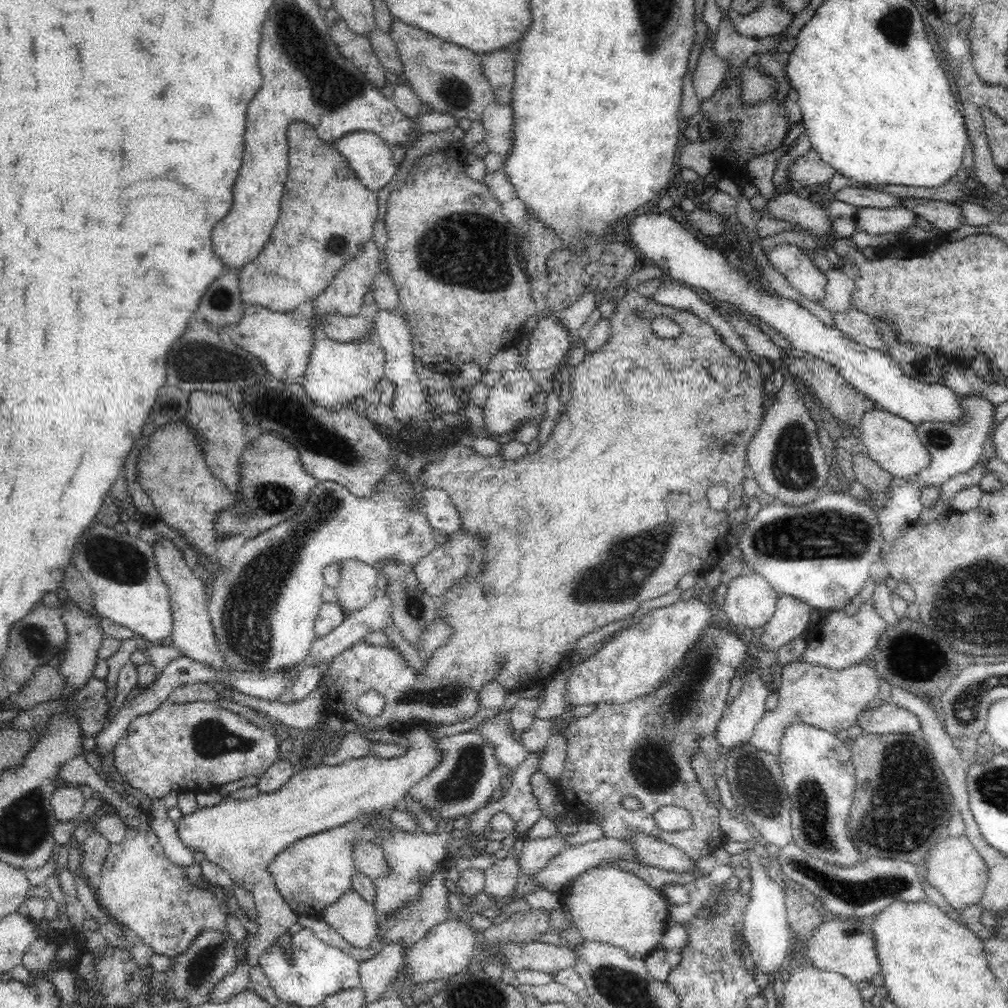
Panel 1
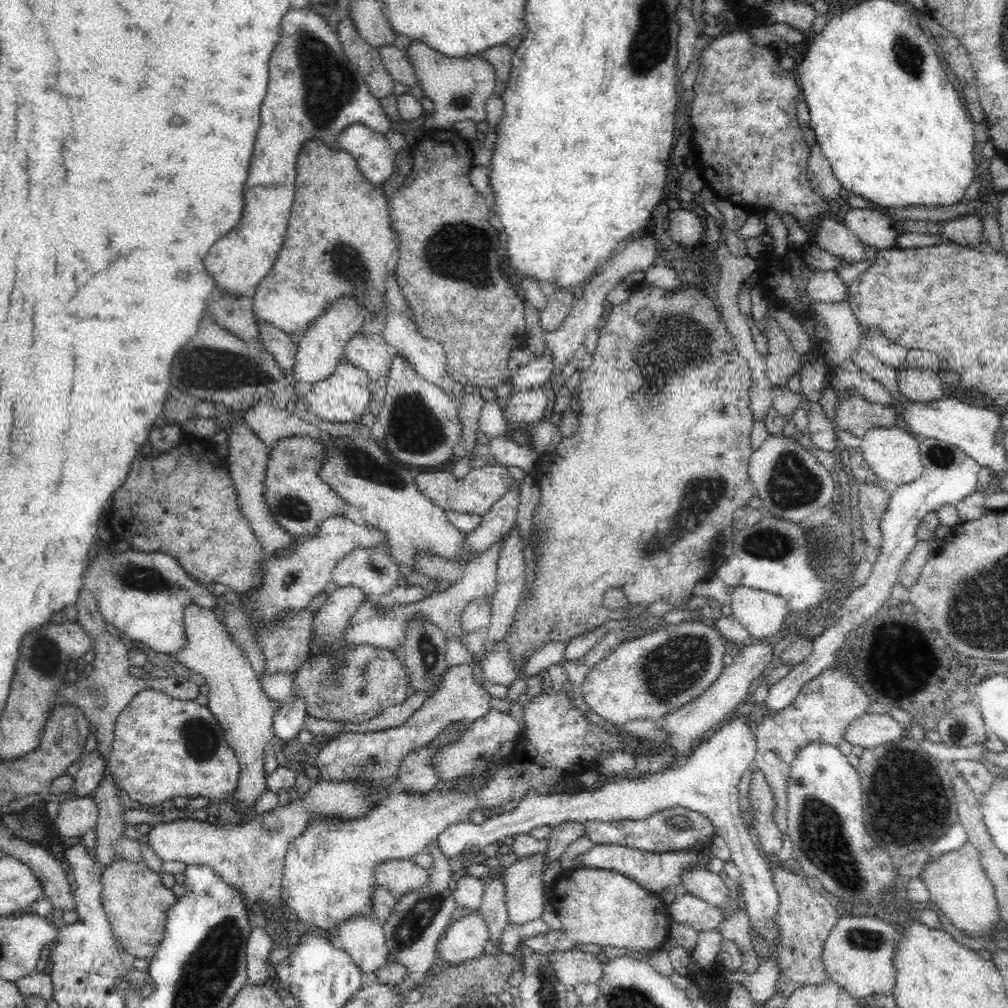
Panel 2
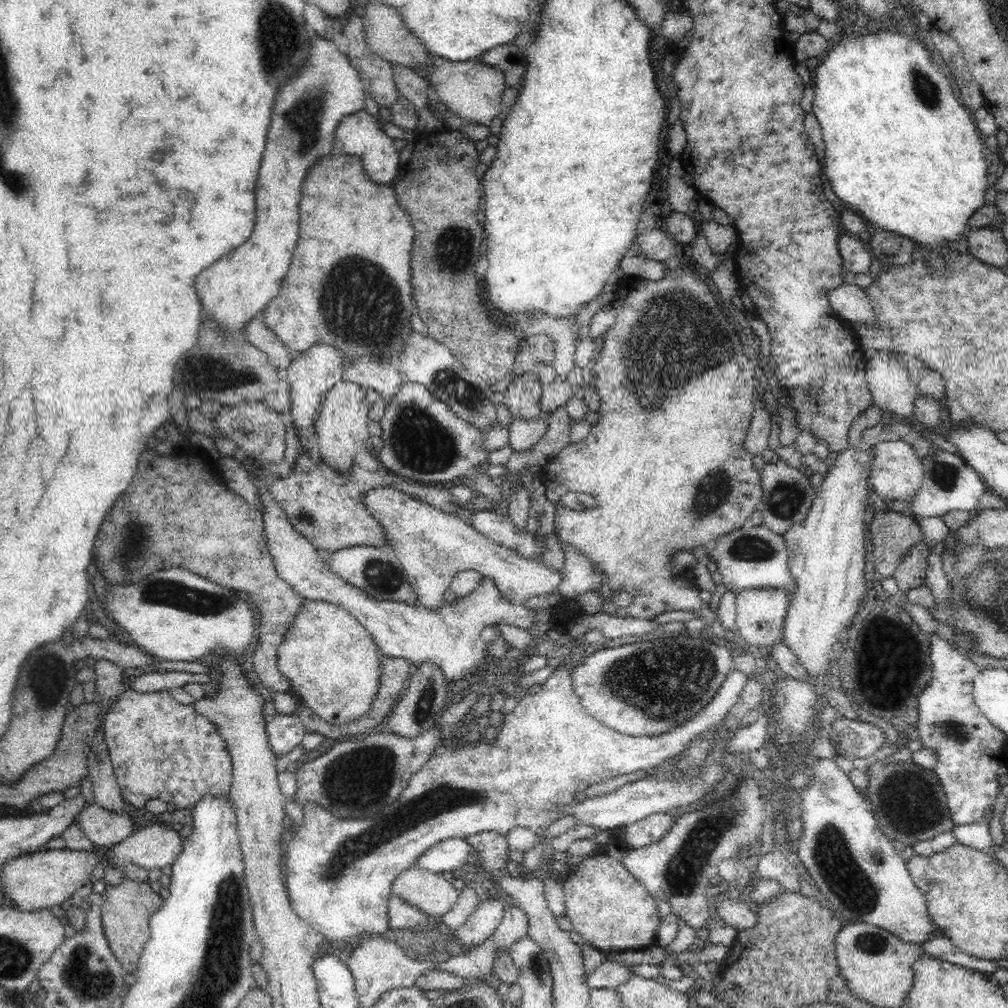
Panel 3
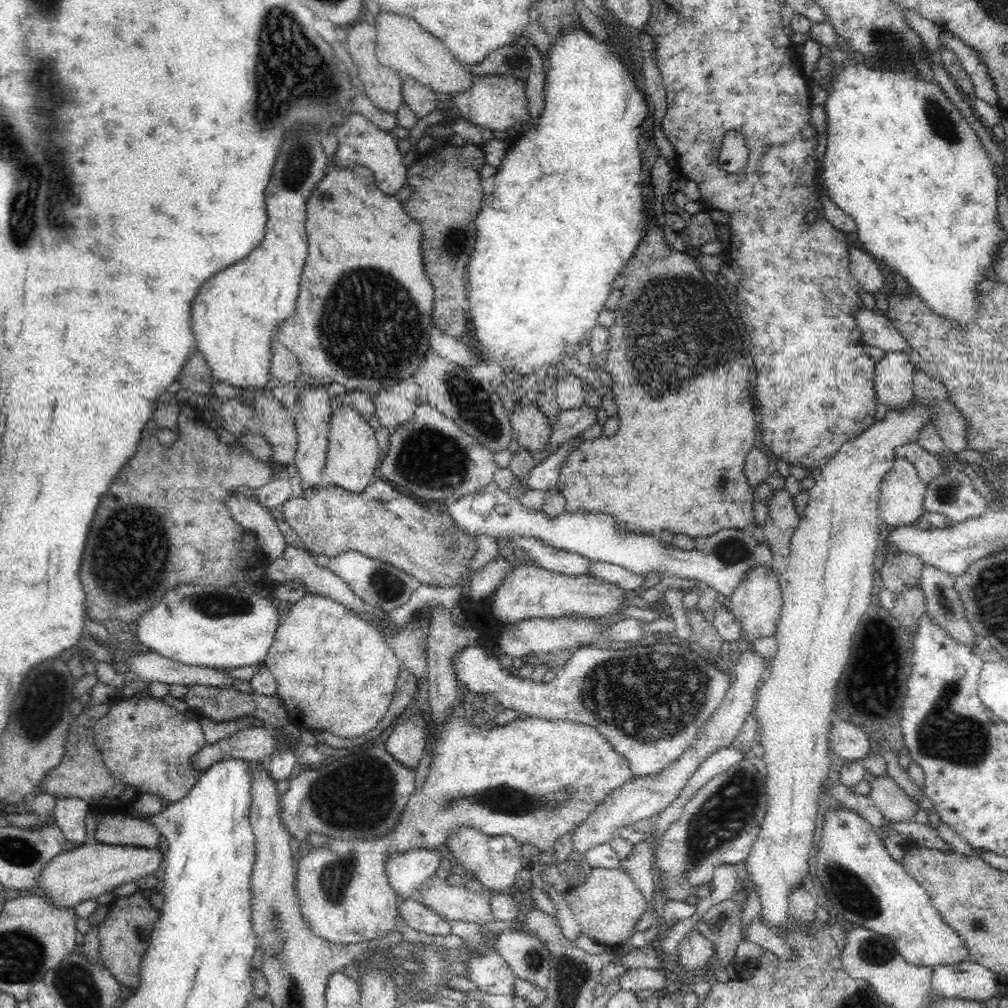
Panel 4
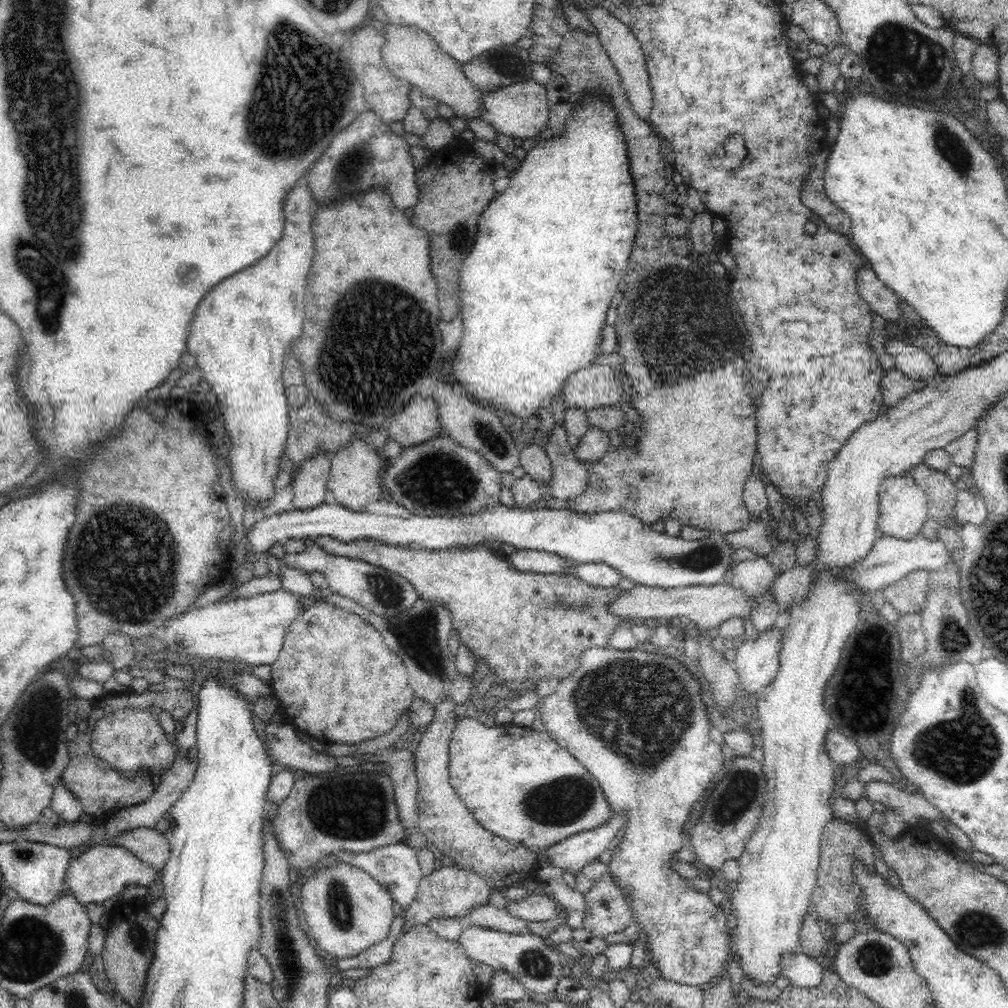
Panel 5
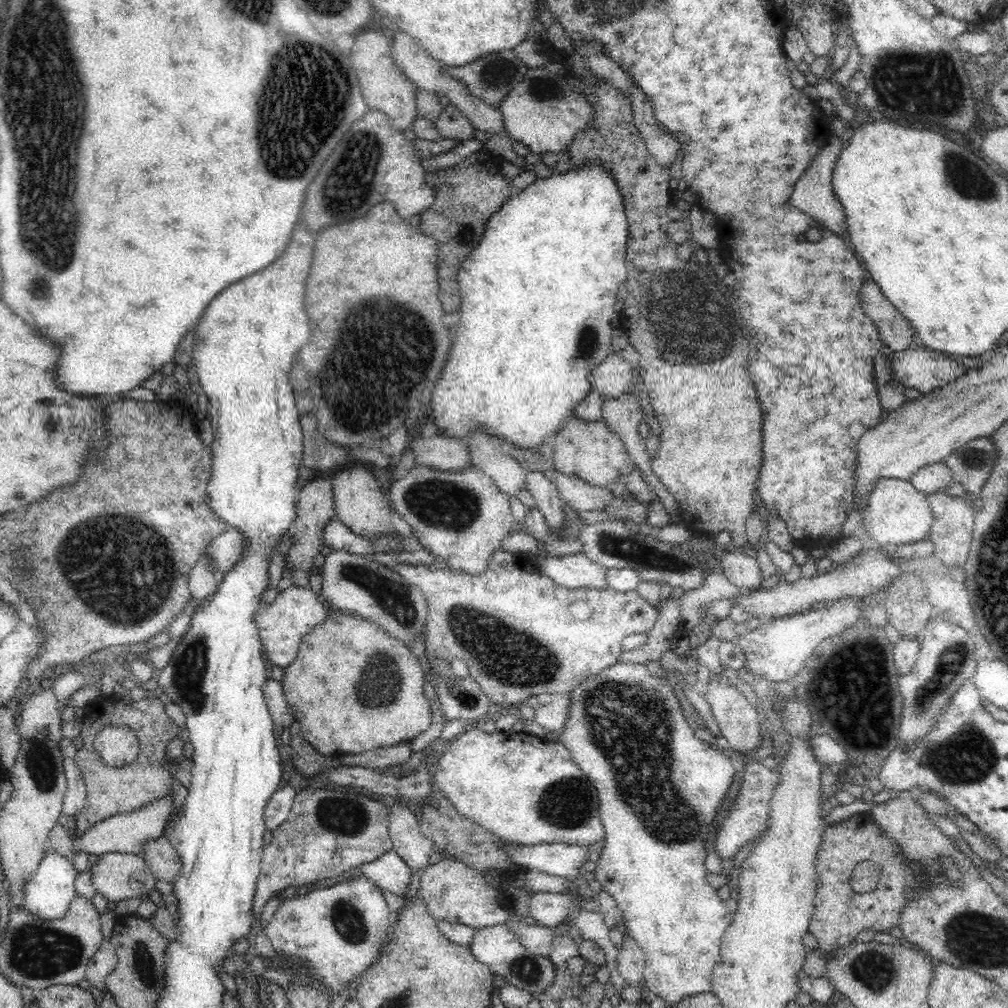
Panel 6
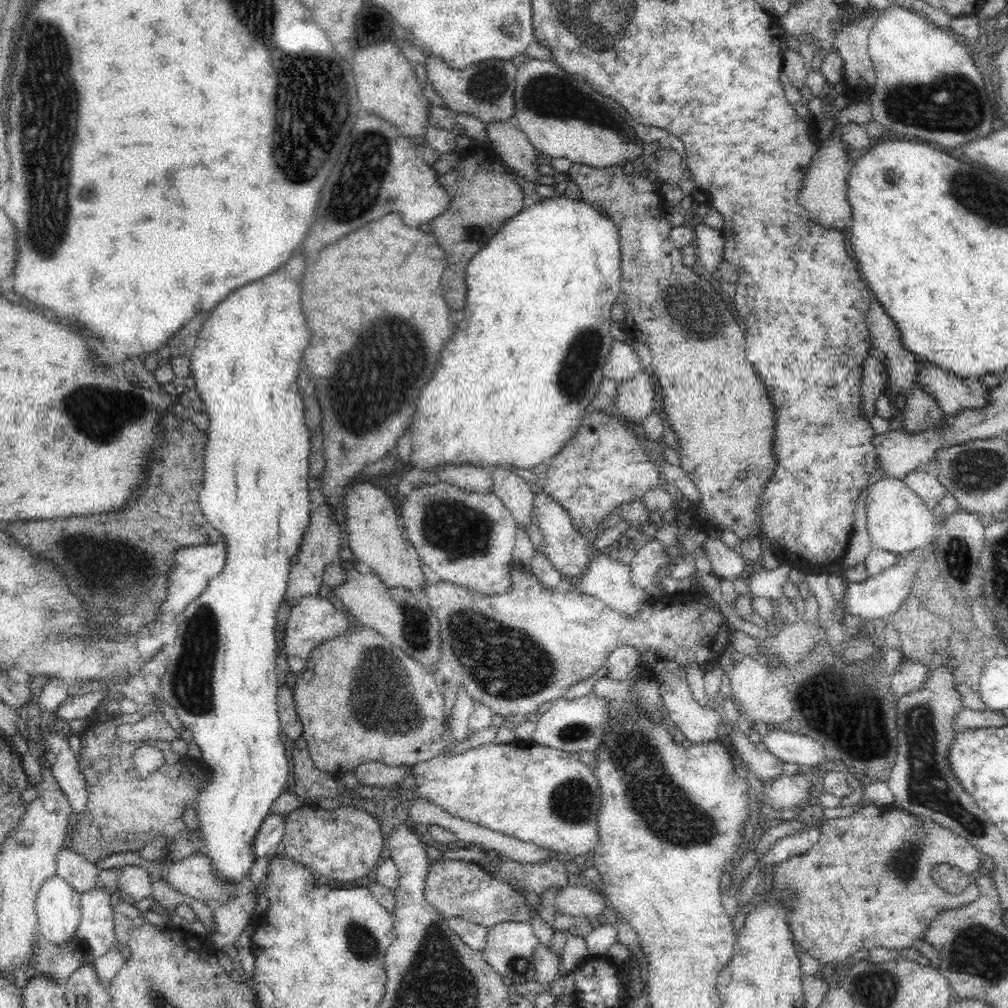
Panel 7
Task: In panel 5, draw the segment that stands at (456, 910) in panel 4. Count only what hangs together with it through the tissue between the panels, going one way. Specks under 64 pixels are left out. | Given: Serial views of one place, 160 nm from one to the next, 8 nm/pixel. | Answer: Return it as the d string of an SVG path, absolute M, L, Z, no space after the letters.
M480 905L472 909L469 918L475 925L498 930L498 932L536 935L528 925L530 922L512 916L510 913L506 912L505 909L500 909L493 905Z

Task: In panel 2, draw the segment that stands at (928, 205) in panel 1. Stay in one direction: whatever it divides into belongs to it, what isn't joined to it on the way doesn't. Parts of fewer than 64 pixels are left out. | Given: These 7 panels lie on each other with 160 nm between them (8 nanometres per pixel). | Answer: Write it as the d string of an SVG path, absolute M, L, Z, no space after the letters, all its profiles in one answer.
M964 215L945 222L942 230L950 241L963 247L974 248L986 241L981 220L974 215Z

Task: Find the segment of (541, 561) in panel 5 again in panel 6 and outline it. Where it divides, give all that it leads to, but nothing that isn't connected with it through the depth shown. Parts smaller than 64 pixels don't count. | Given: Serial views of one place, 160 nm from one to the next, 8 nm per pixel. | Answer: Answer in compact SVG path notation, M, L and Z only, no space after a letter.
M584 553L561 558L550 557L537 564L543 574L557 585L569 589L579 588L606 591L609 588L606 572L610 569L592 562Z

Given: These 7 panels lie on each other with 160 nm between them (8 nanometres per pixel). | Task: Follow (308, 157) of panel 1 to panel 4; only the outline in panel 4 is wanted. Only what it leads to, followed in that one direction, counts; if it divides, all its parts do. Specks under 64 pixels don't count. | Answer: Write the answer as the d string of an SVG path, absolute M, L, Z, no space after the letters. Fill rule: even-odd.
M364 166L345 169L340 169L340 167L328 168L324 178L314 187L308 197L306 212L305 229L308 236L310 236L310 250L308 250L307 263L300 279L300 294L297 298L296 312L292 318L286 319L277 328L276 338L287 349L296 354L301 364L301 372L308 378L312 378L317 382L324 382L324 380L336 382L336 384L344 386L346 390L350 390L350 393L368 392L368 395L377 395L382 388L389 389L392 385L402 382L404 374L414 374L423 363L428 349L432 349L430 330L436 326L432 324L430 312L432 312L435 293L434 288L426 278L424 266L422 266L422 250L420 250L422 232L420 232L420 226L416 222L412 222L410 216L406 216L406 212L402 210L402 206L400 206L400 202L396 198L388 198L386 194L382 194L378 190L373 172ZM330 296L332 296L332 308L326 310L326 304L330 304Z

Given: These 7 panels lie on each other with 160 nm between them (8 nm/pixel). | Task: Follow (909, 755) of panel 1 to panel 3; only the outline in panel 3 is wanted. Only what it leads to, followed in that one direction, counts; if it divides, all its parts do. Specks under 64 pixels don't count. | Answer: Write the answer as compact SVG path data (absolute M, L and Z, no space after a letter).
M881 758L872 760L866 770L870 778L868 786L869 808L875 816L879 831L889 840L899 840L904 846L930 840L953 828L952 815L944 805L944 791L936 781L933 771L926 771L914 763L884 766Z

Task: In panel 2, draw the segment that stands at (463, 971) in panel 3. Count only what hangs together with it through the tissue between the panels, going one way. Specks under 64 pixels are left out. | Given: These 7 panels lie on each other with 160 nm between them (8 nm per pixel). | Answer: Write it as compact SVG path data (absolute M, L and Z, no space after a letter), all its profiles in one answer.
M536 853L507 868L503 881L508 925L523 925L544 914L542 860L542 853Z

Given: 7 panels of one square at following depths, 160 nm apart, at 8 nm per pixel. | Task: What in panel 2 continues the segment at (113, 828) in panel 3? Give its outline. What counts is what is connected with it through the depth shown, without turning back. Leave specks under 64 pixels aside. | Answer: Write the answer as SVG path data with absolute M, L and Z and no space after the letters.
M91 797L65 800L59 806L54 825L58 828L59 836L66 838L82 838L89 830L97 825L99 810L96 801Z

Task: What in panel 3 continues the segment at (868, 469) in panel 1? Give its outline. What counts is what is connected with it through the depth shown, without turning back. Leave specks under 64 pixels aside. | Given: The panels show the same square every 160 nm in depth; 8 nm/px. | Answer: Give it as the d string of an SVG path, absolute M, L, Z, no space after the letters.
M896 511L880 512L870 524L874 543L874 565L881 579L894 578L898 566L916 544L923 541L916 521L900 516Z

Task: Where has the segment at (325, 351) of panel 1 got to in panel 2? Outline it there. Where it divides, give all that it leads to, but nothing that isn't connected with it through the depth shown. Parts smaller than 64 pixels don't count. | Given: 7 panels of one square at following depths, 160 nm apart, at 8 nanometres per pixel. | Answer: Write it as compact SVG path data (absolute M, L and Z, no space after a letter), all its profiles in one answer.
M344 358L339 362L339 366L336 367L330 378L315 382L305 388L303 393L305 409L312 411L315 417L328 420L328 422L336 422L336 424L354 423L360 426L360 419L371 400L370 381L364 370L354 367L350 361Z

